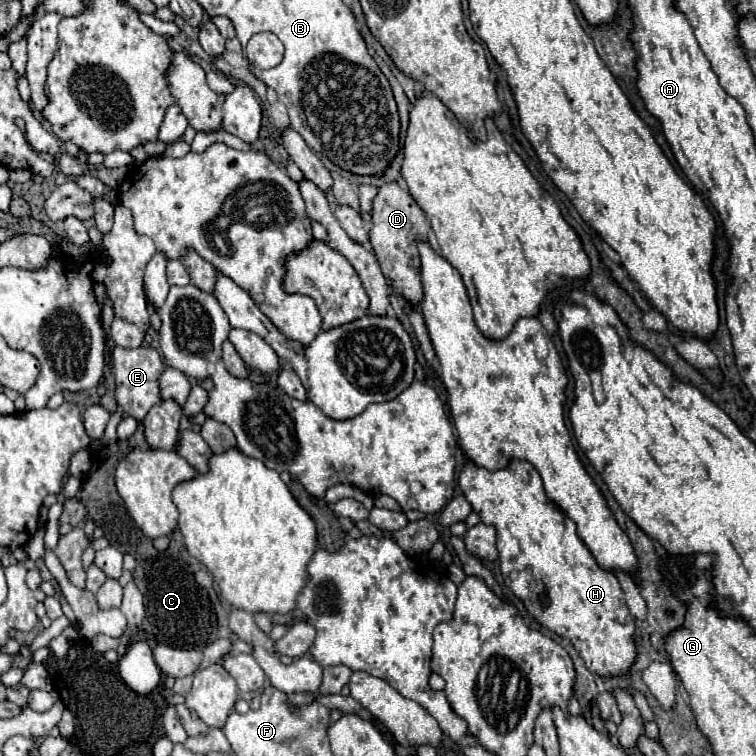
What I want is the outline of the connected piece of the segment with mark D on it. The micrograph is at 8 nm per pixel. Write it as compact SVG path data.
M397 181L385 183L379 187L377 197L373 199L373 211L371 211L373 227L369 231L369 239L375 251L375 257L383 269L383 273L393 281L393 289L417 305L421 301L421 277L419 277L419 253L415 247L415 239L427 239L429 233L429 221L423 213L423 209L415 203L411 193L399 185Z

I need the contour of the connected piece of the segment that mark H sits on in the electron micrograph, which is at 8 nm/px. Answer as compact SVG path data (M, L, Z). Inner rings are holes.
M467 459L459 473L459 487L465 499L471 503L473 511L481 517L481 521L485 525L495 527L499 567L505 585L525 603L525 609L549 631L571 639L573 647L579 651L591 673L597 675L627 673L631 663L635 661L635 645L633 645L635 621L629 615L623 591L615 575L603 569L595 561L589 547L579 539L575 523L565 523L565 515L561 513L561 509L547 499L541 477L535 471L535 467L529 461L511 459L505 469L487 471Z

